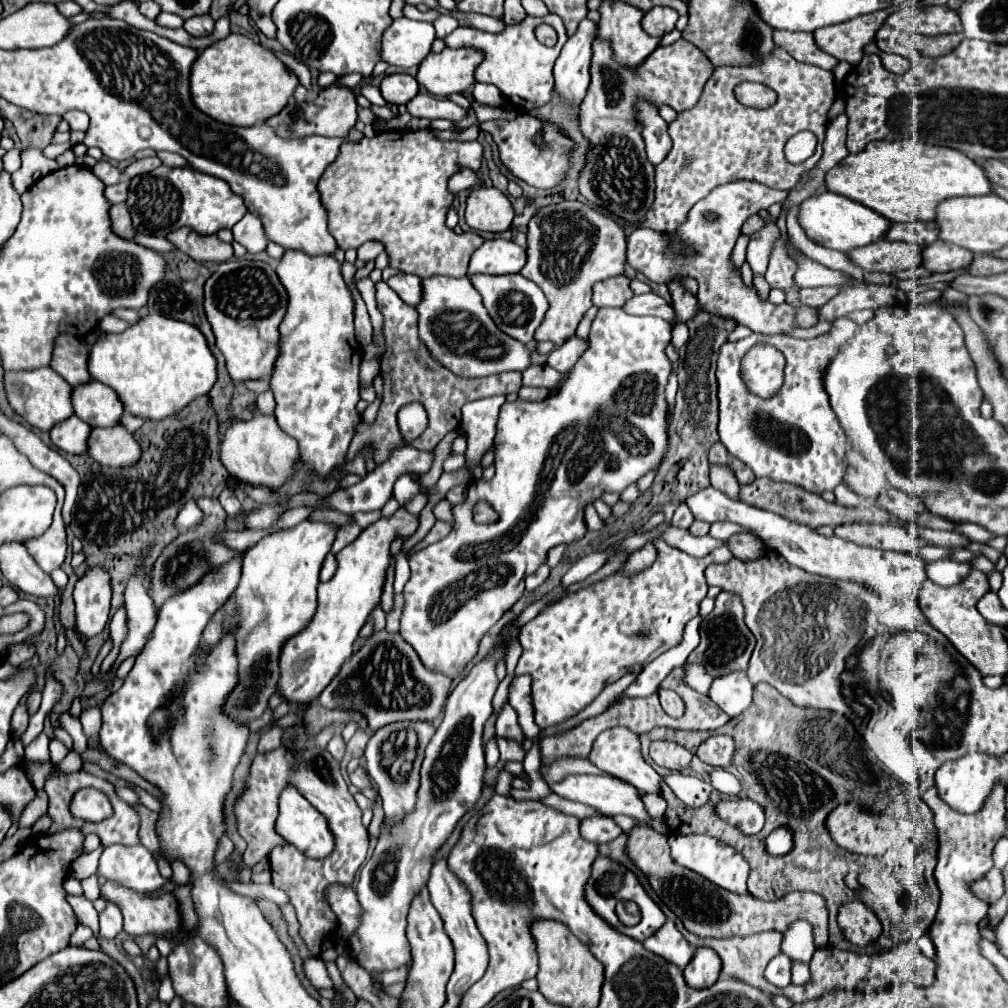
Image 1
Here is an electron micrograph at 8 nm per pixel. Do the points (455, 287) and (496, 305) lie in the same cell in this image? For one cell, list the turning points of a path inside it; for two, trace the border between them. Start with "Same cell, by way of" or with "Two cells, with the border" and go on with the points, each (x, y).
Two cells, with the border (470, 277), (470, 282), (482, 295), (484, 306), (493, 323), (504, 334), (526, 345)

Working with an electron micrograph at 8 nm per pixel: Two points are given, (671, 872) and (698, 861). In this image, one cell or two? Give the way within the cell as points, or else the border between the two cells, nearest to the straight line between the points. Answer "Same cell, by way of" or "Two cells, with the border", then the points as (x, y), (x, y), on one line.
Two cells, with the border (669, 835), (668, 844), (671, 848), (672, 858), (680, 866), (685, 866), (697, 872), (700, 876), (711, 880), (716, 886), (727, 889)

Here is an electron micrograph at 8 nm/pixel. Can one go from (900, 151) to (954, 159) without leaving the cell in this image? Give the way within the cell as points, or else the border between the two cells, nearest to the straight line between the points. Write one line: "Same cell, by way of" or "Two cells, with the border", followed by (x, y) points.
Same cell, by way of (916, 159)

